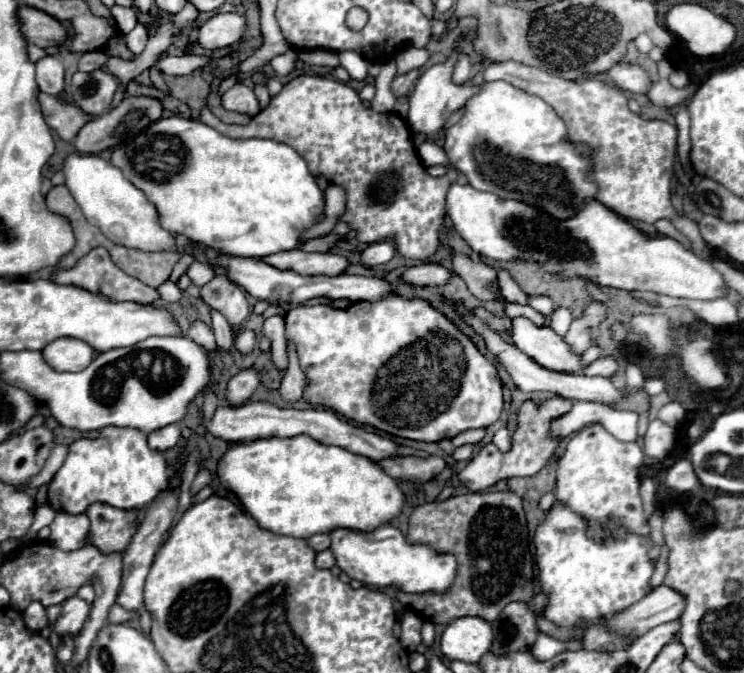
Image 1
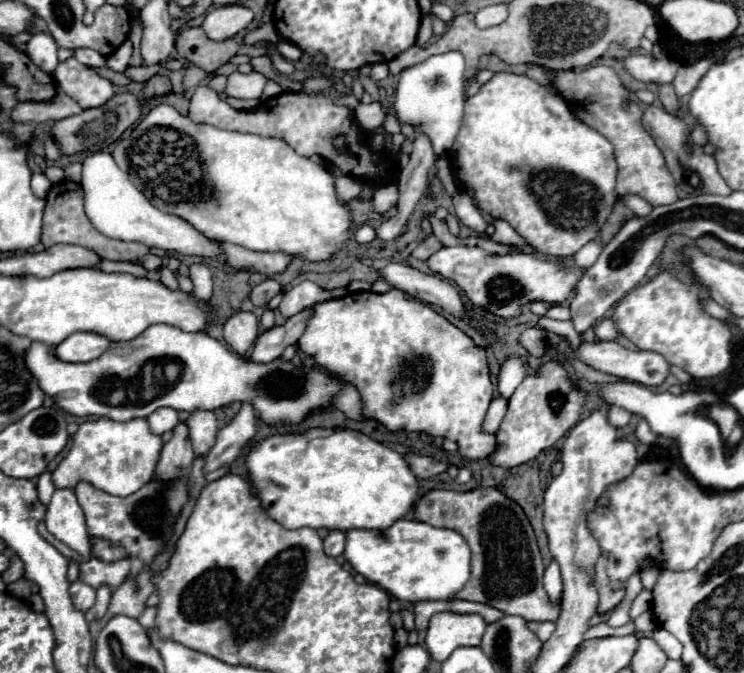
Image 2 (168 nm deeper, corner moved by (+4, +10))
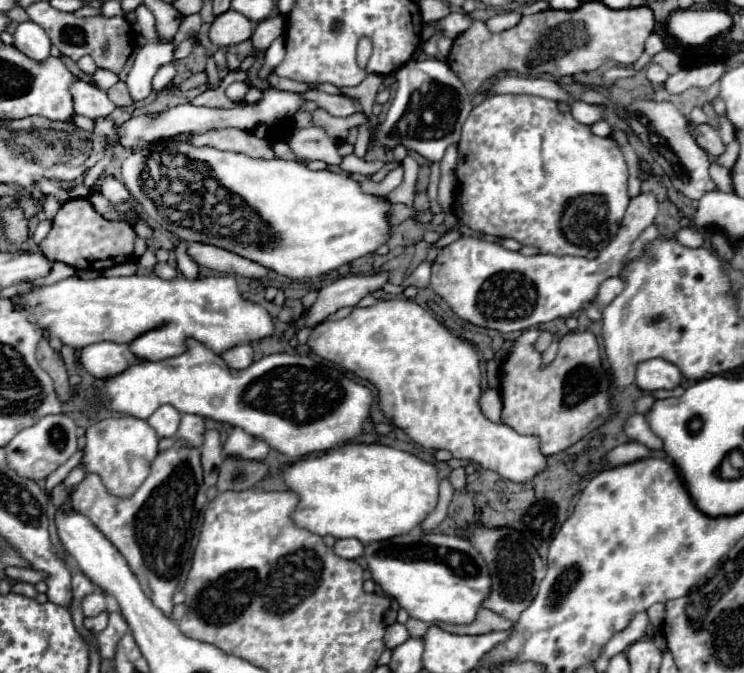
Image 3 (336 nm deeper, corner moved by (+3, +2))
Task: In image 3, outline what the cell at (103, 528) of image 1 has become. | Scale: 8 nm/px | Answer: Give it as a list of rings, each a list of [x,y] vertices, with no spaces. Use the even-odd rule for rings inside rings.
[[[175,440],[169,450],[155,456],[149,476],[131,498],[109,494],[101,476],[87,474],[73,494],[65,494],[65,502],[95,522],[95,526],[129,562],[129,568],[141,582],[145,596],[165,616],[171,616],[173,594],[181,588],[191,568],[191,558],[203,524],[201,516],[207,508],[201,448],[189,446],[185,440]]]

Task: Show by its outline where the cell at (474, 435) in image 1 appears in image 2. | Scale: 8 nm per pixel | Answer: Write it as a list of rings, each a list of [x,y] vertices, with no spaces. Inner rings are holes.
[[[496,398],[496,400],[490,404],[488,414],[486,414],[486,418],[484,418],[484,424],[482,424],[484,432],[494,434],[494,432],[498,430],[500,422],[502,422],[502,418],[504,418],[504,414],[506,414],[506,404],[508,404],[508,402],[506,402],[504,398]]]

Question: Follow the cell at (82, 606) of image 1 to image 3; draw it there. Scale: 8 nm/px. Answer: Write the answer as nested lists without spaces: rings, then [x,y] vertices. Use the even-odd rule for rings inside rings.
[[[93,592],[93,594],[85,596],[85,600],[81,602],[81,608],[83,608],[85,616],[97,616],[97,614],[105,612],[107,610],[105,594],[103,592]]]

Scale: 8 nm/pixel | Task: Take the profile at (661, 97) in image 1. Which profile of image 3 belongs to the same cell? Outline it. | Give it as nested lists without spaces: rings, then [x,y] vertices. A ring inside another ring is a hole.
[[[701,124],[701,126],[699,126],[699,132],[701,132],[701,136],[699,136],[699,144],[701,144],[705,150],[709,150],[709,152],[715,154],[715,156],[721,156],[721,154],[725,152],[725,144],[721,142],[719,134],[717,134],[711,126]]]

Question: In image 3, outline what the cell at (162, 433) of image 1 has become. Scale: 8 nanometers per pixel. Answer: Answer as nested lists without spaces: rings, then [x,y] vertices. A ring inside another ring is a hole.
[[[165,404],[161,408],[157,408],[147,422],[155,428],[159,438],[173,438],[177,434],[179,428],[179,420],[181,420],[181,412],[177,412],[177,408]]]

